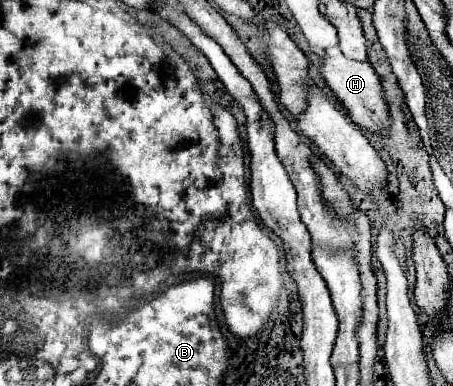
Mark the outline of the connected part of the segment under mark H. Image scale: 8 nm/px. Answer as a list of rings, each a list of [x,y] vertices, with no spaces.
[[[329,48],[327,58],[323,58],[321,76],[327,82],[327,86],[335,92],[335,96],[345,104],[345,108],[349,110],[355,124],[359,124],[361,128],[365,128],[373,134],[381,134],[383,130],[389,128],[391,120],[389,120],[389,106],[383,96],[383,86],[381,86],[379,76],[367,62],[349,60],[343,56],[343,52],[339,48]]]

